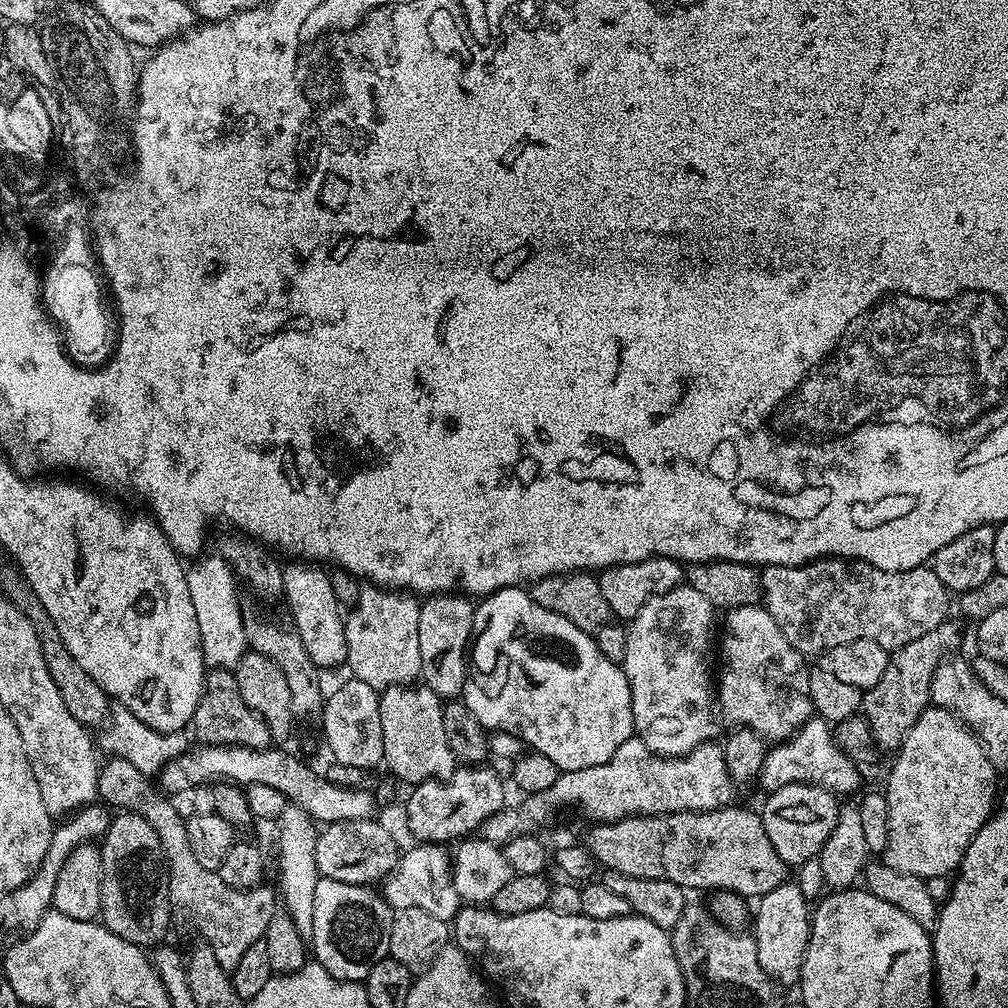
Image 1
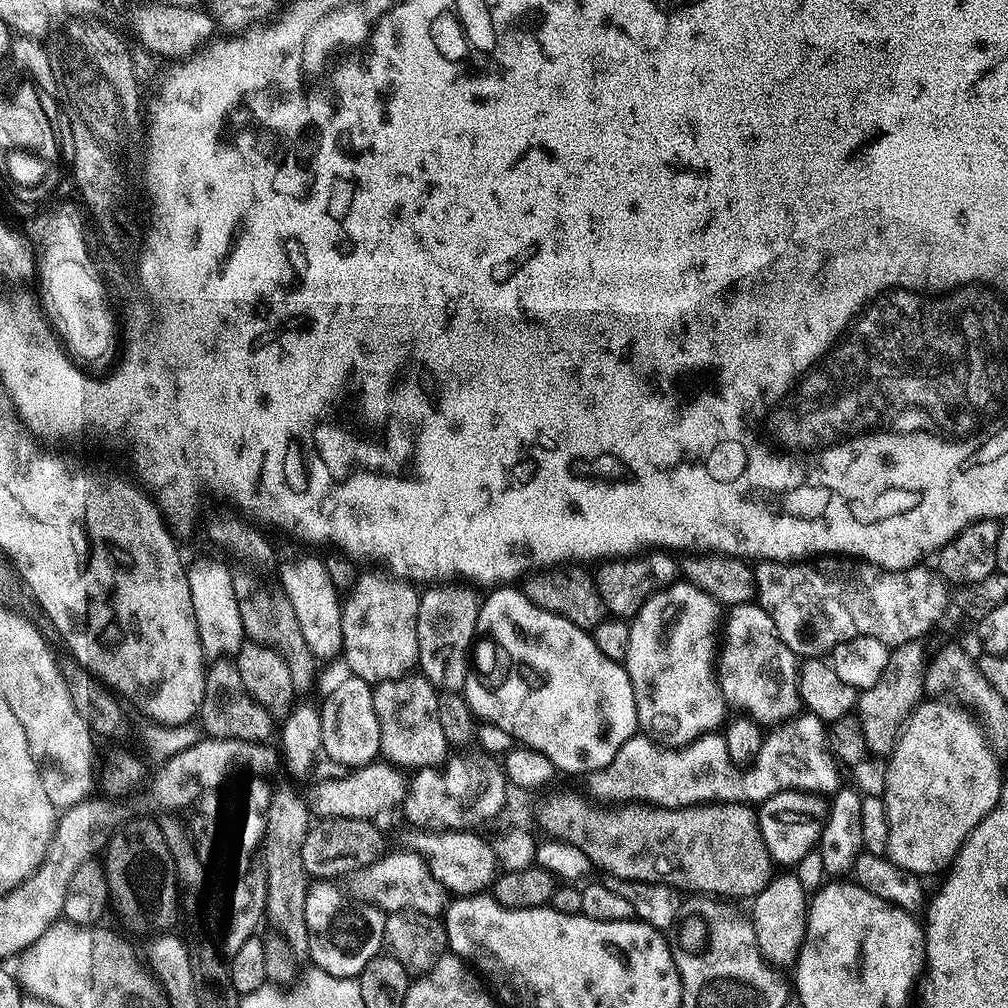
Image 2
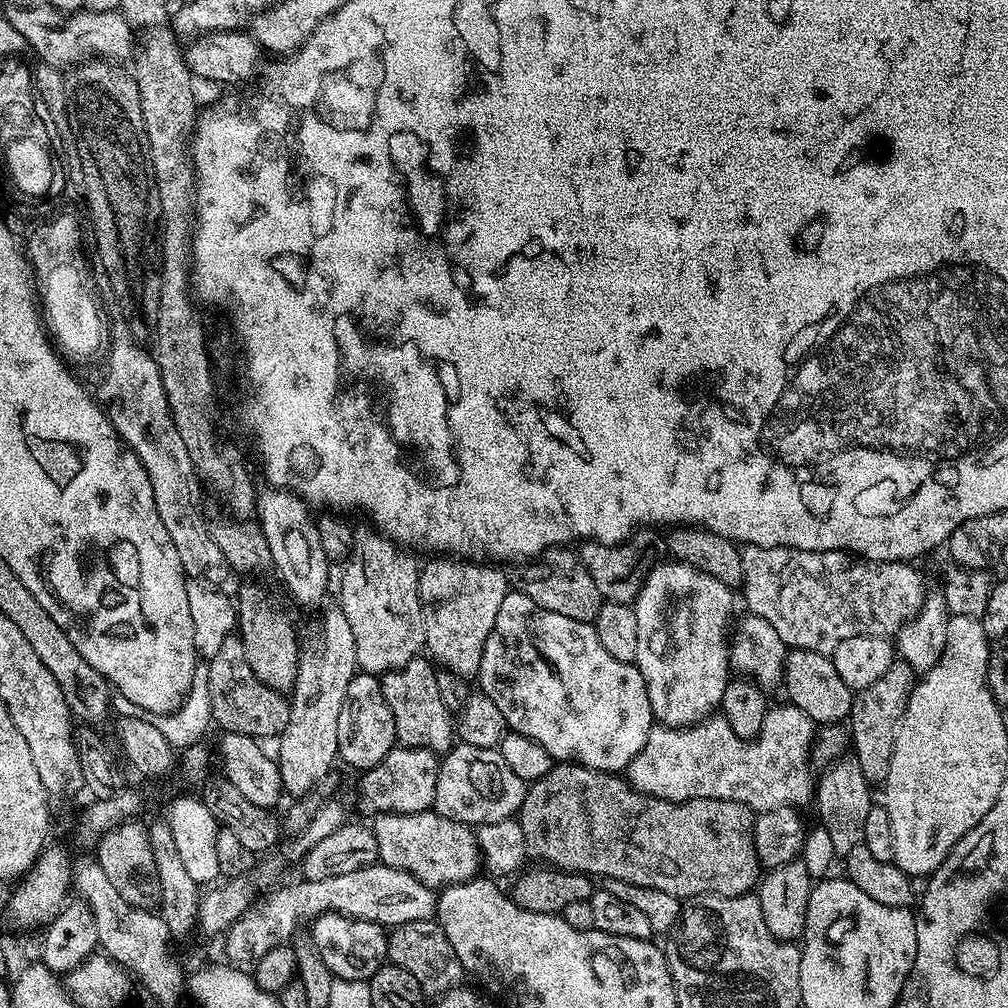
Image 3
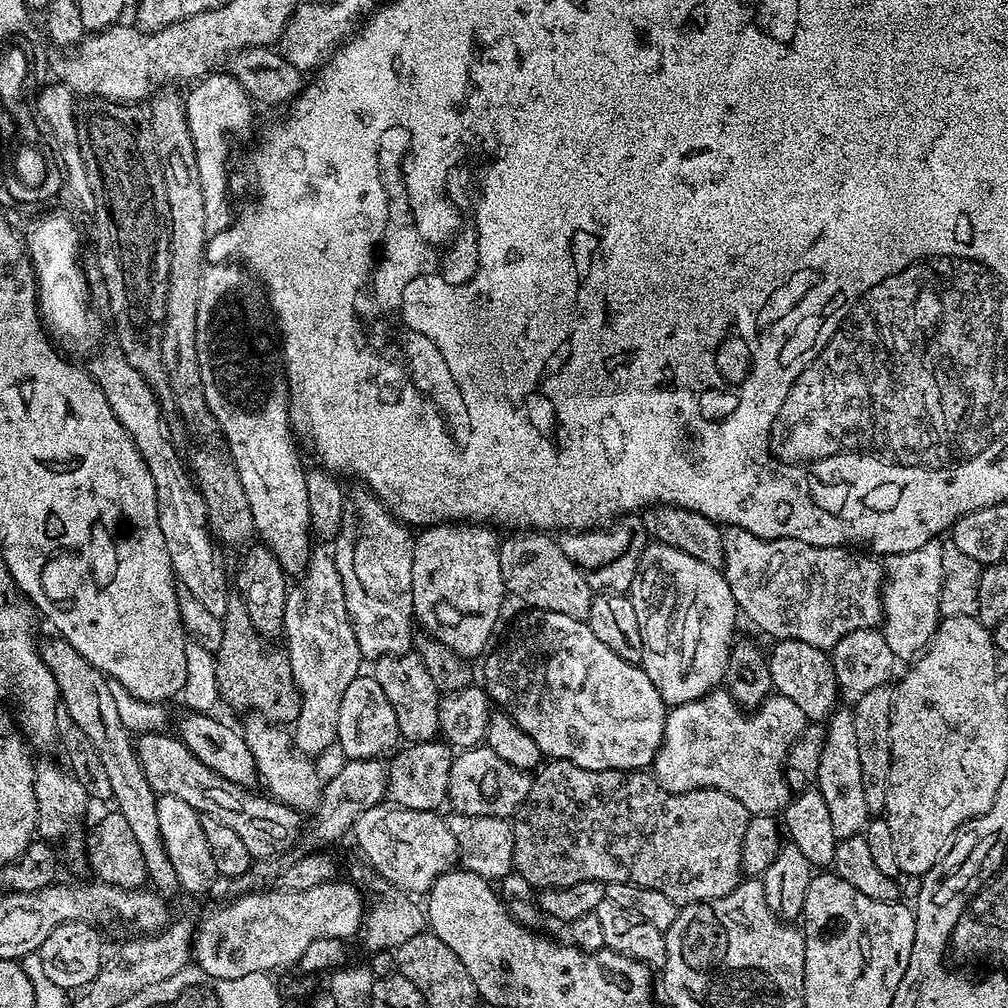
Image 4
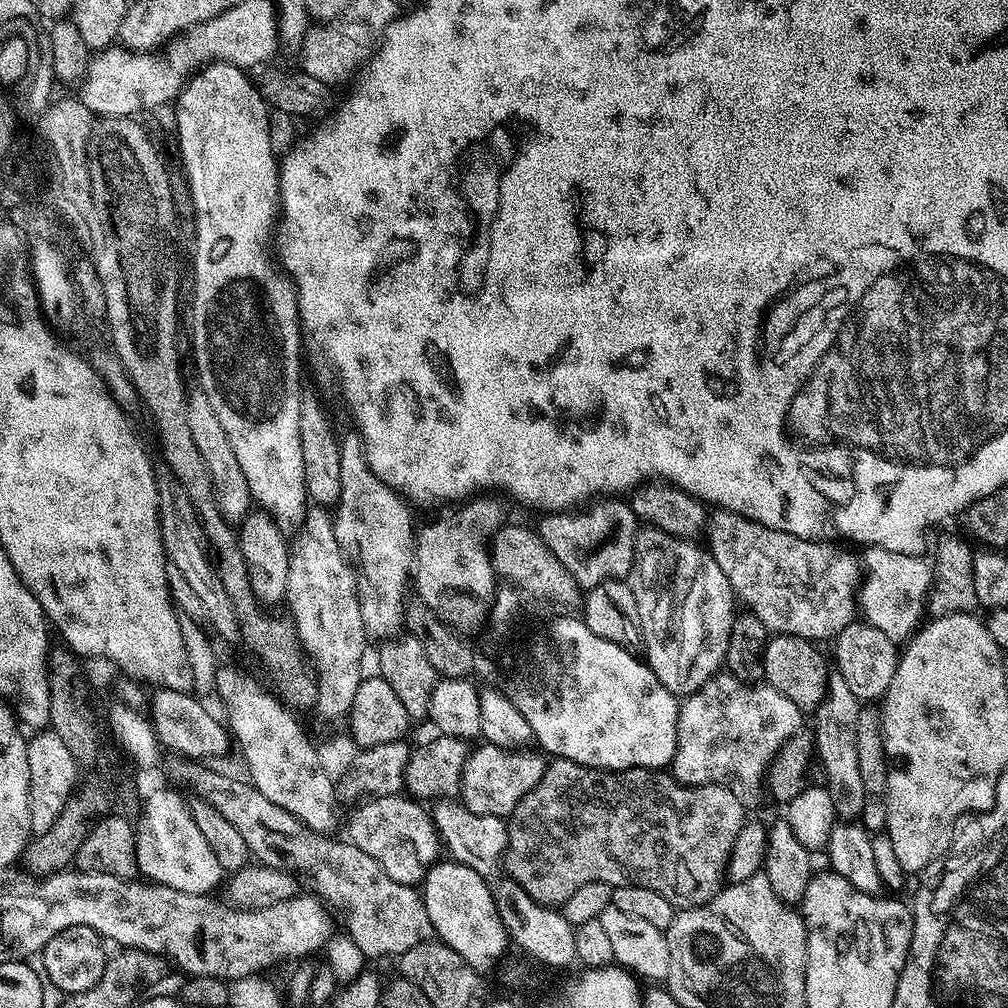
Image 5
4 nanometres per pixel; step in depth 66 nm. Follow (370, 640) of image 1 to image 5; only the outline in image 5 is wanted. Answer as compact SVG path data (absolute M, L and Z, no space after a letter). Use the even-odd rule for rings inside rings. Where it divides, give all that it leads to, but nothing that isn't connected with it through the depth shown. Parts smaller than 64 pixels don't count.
M359 435L343 437L340 440L340 465L342 466L342 490L340 498L334 505L335 534L338 546L348 558L348 563L356 571L356 597L362 610L364 631L376 642L387 642L401 635L404 628L404 609L406 595L404 587L410 584L412 571L412 554L414 551L414 527L412 528L412 512L403 496L386 486L370 470L368 457L364 455L364 442Z

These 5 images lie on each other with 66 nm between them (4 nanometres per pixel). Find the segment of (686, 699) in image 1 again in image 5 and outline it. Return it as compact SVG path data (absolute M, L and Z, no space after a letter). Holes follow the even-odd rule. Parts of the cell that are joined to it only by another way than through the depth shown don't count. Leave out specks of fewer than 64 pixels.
M641 527L636 533L636 557L632 563L632 593L640 615L642 648L652 673L677 696L683 698L725 667L730 626L738 604L726 574L718 570L707 547L666 534L657 528Z

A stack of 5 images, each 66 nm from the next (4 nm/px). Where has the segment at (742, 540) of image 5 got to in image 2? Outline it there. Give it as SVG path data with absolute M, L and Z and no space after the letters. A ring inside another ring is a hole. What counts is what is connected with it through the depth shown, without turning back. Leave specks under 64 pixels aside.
M825 554L819 558L813 559L811 562L785 562L783 560L761 560L755 565L756 573L756 594L755 603L760 605L762 610L766 610L766 614L770 614L770 618L774 622L774 626L778 630L778 634L782 638L782 642L786 642L786 646L790 646L797 658L820 658L825 654L831 653L834 646L838 646L842 642L846 642L850 638L857 636L869 636L870 638L878 638L878 642L889 646L897 644L910 644L919 641L919 636L924 636L940 619L944 616L944 611L950 608L950 588L943 576L932 572L928 566L917 566L914 568L903 568L902 570L890 570L889 568L879 568L876 564L867 562L857 562L852 558L845 558L835 554Z

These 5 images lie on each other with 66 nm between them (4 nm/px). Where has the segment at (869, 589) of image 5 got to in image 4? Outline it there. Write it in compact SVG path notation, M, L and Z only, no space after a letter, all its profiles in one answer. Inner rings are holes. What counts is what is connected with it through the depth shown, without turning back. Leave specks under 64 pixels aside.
M941 539L926 542L918 550L885 557L885 584L881 589L884 614L880 631L889 643L890 652L899 661L916 659L936 635L936 628L942 617L940 600L942 590L942 548Z

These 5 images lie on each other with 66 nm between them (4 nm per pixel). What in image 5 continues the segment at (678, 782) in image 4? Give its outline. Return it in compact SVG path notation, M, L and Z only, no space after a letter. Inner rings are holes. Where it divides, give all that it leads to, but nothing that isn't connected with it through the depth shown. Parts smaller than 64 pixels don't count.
M727 670L711 676L697 692L683 697L678 742L670 774L680 784L717 784L729 788L746 806L759 798L768 763L780 747L801 731L802 709L767 682L748 683Z

